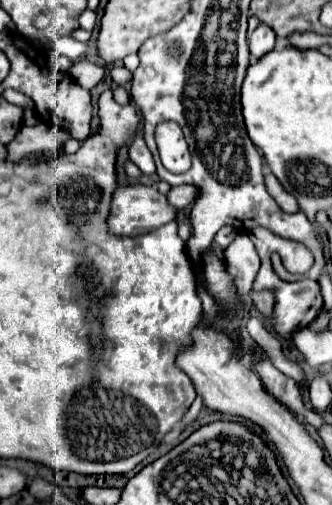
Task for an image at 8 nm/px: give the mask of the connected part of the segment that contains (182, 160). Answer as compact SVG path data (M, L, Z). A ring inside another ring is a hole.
M173 121L160 123L155 131L159 155L162 164L174 174L190 170L192 158L188 144L180 126Z

